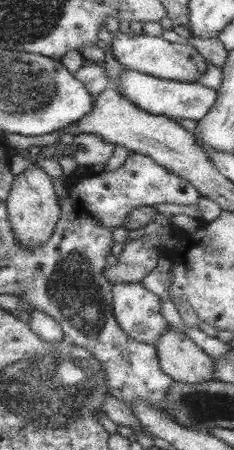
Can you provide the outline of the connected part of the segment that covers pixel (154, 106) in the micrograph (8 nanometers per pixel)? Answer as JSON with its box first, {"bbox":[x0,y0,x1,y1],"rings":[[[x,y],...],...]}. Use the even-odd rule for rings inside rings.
{"bbox":[116,67,218,123],"rings":[[[124,67],[120,74],[119,87],[116,88],[132,103],[148,113],[169,118],[193,119],[199,123],[207,117],[218,99],[218,90],[210,89],[197,82],[170,81],[169,79],[154,77],[152,74],[140,73],[139,70]]]}

